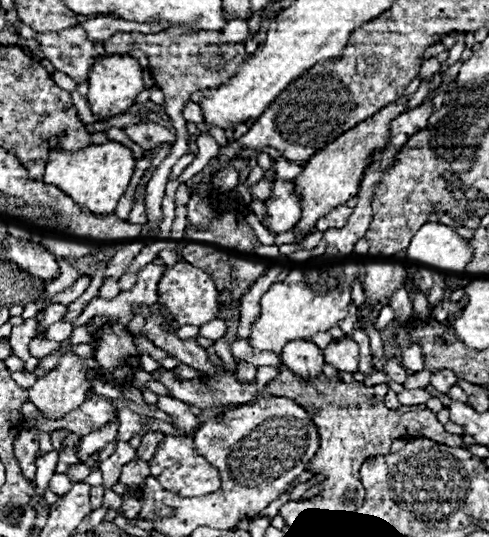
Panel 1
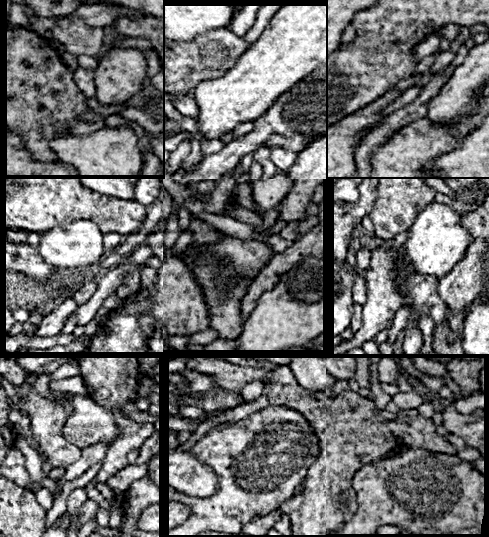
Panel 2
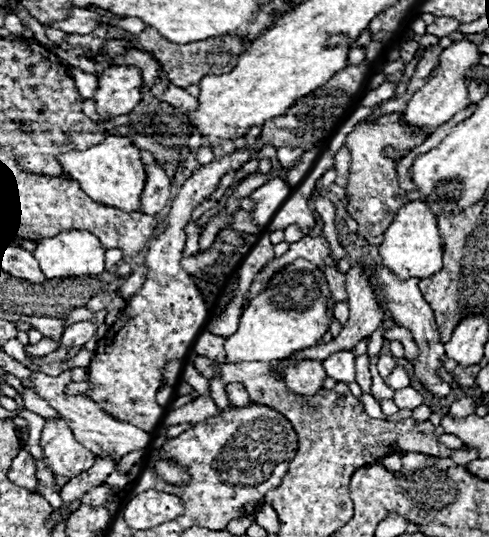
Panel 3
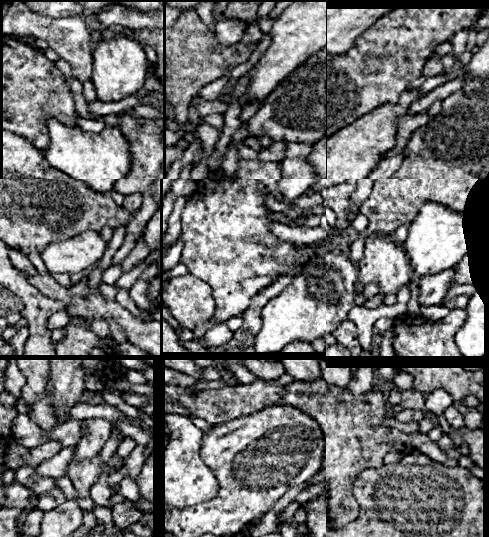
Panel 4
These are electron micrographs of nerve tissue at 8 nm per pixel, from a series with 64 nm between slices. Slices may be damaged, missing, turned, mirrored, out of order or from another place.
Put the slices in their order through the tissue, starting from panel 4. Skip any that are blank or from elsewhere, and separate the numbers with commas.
4, 1, 2, 3

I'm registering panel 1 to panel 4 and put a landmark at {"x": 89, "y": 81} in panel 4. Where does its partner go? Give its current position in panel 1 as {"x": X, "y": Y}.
{"x": 86, "y": 92}

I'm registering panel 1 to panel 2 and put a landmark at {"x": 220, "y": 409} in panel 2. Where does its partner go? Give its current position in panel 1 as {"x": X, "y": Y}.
{"x": 215, "y": 402}

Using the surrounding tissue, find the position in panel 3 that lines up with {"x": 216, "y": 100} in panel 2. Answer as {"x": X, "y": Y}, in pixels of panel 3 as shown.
{"x": 224, "y": 100}

